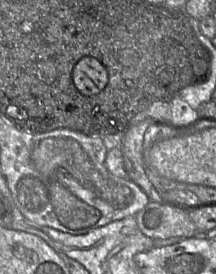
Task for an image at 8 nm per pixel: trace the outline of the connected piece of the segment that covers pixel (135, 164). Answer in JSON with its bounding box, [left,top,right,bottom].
[103,120,163,203]

